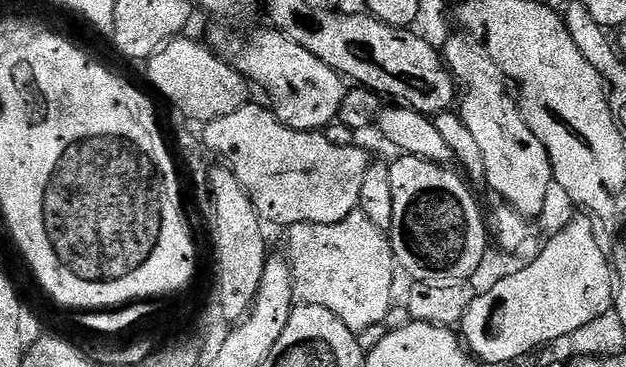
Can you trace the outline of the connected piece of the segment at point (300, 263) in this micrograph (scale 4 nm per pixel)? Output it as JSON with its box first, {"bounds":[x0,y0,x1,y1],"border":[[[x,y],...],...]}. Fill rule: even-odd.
{"bounds":[286,208,398,332],"border":[[[357,208],[346,220],[338,220],[338,224],[294,224],[287,227],[288,251],[286,257],[292,268],[292,287],[296,302],[301,306],[314,304],[318,308],[326,308],[342,320],[352,330],[363,332],[372,330],[375,326],[383,327],[389,321],[388,313],[392,310],[392,285],[398,275],[398,263],[392,256],[392,243],[389,235],[379,230]]]}

